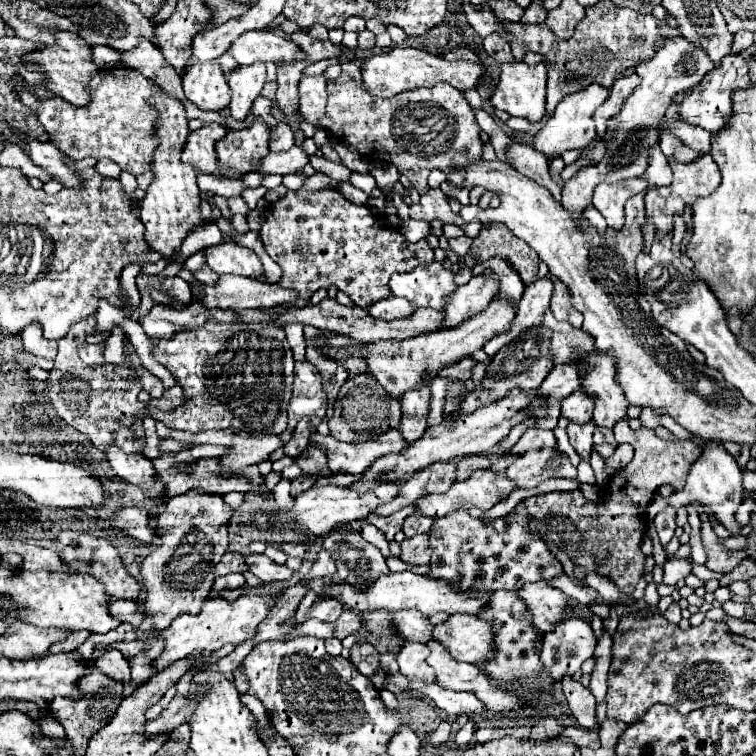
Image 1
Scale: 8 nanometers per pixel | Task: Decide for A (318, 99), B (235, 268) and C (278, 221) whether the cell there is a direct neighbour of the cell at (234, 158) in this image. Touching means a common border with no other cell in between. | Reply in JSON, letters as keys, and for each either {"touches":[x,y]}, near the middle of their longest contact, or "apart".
{"A":"apart","B":"apart","C":"apart"}

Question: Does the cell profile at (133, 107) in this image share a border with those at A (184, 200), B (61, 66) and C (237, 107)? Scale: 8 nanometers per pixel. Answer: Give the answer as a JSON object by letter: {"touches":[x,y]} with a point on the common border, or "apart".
{"A":{"touches":[155,127]},"B":{"touches":[89,94]},"C":"apart"}

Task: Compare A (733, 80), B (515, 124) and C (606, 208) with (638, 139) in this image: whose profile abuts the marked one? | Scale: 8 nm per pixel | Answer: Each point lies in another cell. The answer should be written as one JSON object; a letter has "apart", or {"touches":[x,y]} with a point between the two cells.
{"A":{"touches":[703,77]},"B":"apart","C":{"touches":[610,182]}}

